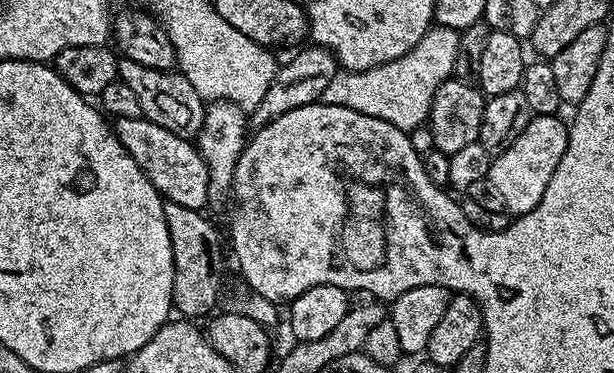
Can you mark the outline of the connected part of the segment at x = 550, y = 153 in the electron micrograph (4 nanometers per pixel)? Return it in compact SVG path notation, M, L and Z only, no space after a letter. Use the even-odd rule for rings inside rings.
M559 115L537 116L518 134L514 146L502 155L495 157L488 167L487 180L502 194L502 202L506 202L509 213L513 217L524 216L538 202L542 202L542 194L546 194L546 186L550 186L550 178L554 178L554 170L558 170L558 162L562 162L562 154L566 154L569 125L560 121Z

